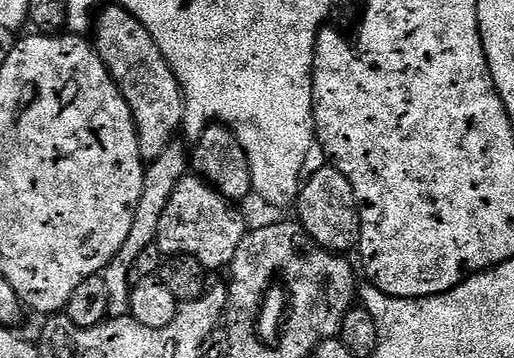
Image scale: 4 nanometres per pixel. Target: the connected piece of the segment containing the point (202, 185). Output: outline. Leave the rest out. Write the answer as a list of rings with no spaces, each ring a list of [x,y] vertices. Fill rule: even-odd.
[[[189,175],[181,179],[178,187],[174,187],[174,195],[170,195],[170,203],[166,203],[166,211],[162,213],[162,223],[158,223],[158,235],[155,245],[166,255],[183,255],[198,259],[205,269],[215,271],[231,266],[234,251],[238,251],[238,243],[247,235],[250,228],[249,222],[244,222],[244,217],[239,213],[237,206],[227,201],[223,194],[213,189],[203,177]]]

